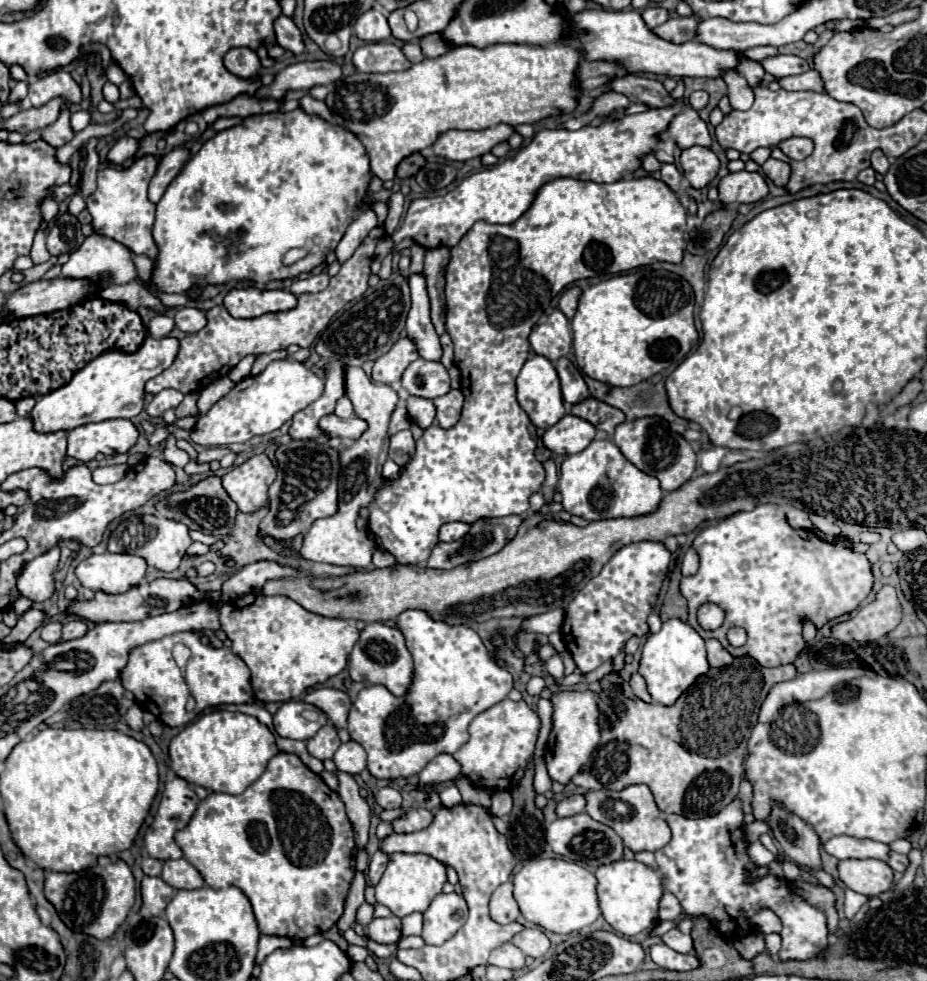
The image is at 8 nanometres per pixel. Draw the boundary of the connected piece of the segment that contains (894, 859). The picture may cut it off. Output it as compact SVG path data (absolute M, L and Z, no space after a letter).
M890 852L888 854L890 858L888 858L888 866L894 870L894 872L904 872L906 870L906 866L908 866L908 858L904 856L904 854L898 854L898 852Z

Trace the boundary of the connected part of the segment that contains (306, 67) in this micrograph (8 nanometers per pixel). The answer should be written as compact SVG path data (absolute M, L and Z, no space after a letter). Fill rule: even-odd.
M316 60L316 62L298 62L294 66L278 72L272 86L262 86L256 96L264 98L282 98L286 90L308 90L318 84L334 84L342 78L342 66L332 60Z

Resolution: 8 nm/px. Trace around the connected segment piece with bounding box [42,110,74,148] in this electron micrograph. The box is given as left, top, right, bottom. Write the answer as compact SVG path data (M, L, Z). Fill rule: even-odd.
M68 110L60 112L58 120L56 120L54 124L50 124L48 128L42 130L42 138L44 138L48 144L52 144L54 148L64 146L66 142L72 140L72 136L74 136L74 130L72 130L72 126L70 126L70 112L68 112Z

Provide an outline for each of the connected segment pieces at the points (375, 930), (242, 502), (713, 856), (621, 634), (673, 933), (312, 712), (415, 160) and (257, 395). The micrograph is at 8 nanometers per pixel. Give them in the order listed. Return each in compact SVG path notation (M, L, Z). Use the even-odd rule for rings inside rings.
M398 916L374 918L368 924L368 934L378 944L396 944L402 938L402 920Z
M256 454L222 476L222 486L240 512L254 514L268 504L268 488L276 480L276 464L266 454Z
M734 798L714 816L686 818L682 814L668 814L666 822L672 830L672 840L656 852L656 866L662 872L664 888L680 900L686 914L706 918L714 924L720 936L734 942L734 936L740 940L752 934L752 916L768 908L782 920L784 926L780 932L780 962L814 960L822 956L828 948L824 910L804 900L786 878L778 878L768 866L756 866L750 860L740 798ZM750 864L754 864L754 868L748 868Z
M660 542L628 544L628 546L620 548L612 556L612 560L602 568L602 572L598 576L594 576L576 594L576 598L568 604L564 626L562 626L562 638L564 638L564 644L566 644L568 652L572 654L574 662L580 668L582 674L594 672L598 666L612 660L632 636L642 638L650 632L646 620L648 620L648 616L652 614L652 610L656 606L662 582L664 582L666 572L668 572L668 564L670 564L670 552L664 548L664 544L660 544Z
M678 928L666 932L666 934L662 936L662 942L664 942L666 946L670 946L672 950L682 952L682 954L690 954L690 952L694 950L694 940L692 940L692 936L690 936L690 934L682 934Z
M284 702L274 714L274 728L282 738L308 740L324 724L328 724L328 716L324 716L324 712L306 702Z
M416 152L416 154L404 158L404 160L398 164L398 172L396 172L396 174L398 174L398 178L410 178L410 176L414 176L424 164L426 164L424 156Z
M274 360L260 376L250 376L238 382L214 408L210 408L190 430L194 444L228 446L248 442L256 434L280 430L292 416L318 400L324 392L324 380L296 360Z

